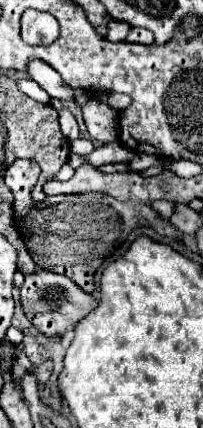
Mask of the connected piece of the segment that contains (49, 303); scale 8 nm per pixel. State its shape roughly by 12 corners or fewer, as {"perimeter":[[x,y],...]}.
{"perimeter":[[35,272],[21,286],[25,316],[63,336],[97,306],[67,276]]}

